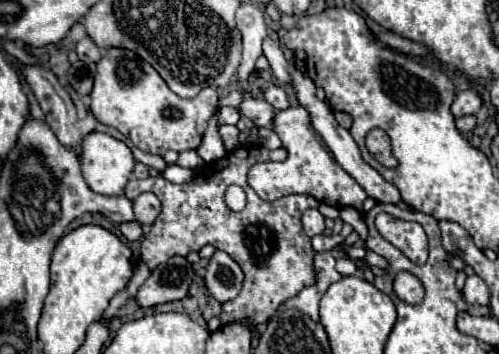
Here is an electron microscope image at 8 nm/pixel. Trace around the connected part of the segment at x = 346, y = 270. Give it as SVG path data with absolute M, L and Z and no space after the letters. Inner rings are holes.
M338 258L336 260L336 270L342 274L342 276L354 276L356 274L356 262L350 260L350 258Z

